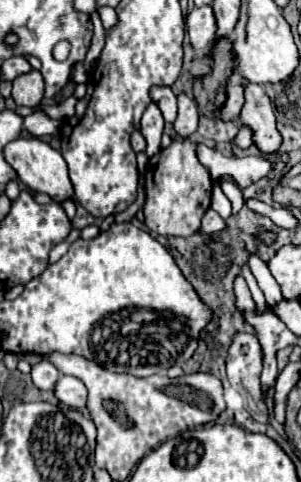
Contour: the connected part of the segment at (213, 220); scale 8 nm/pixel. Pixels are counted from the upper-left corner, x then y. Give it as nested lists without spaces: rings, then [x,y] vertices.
[[[209,208],[201,220],[201,232],[213,234],[213,232],[223,232],[223,230],[227,230],[227,222],[215,210]]]

